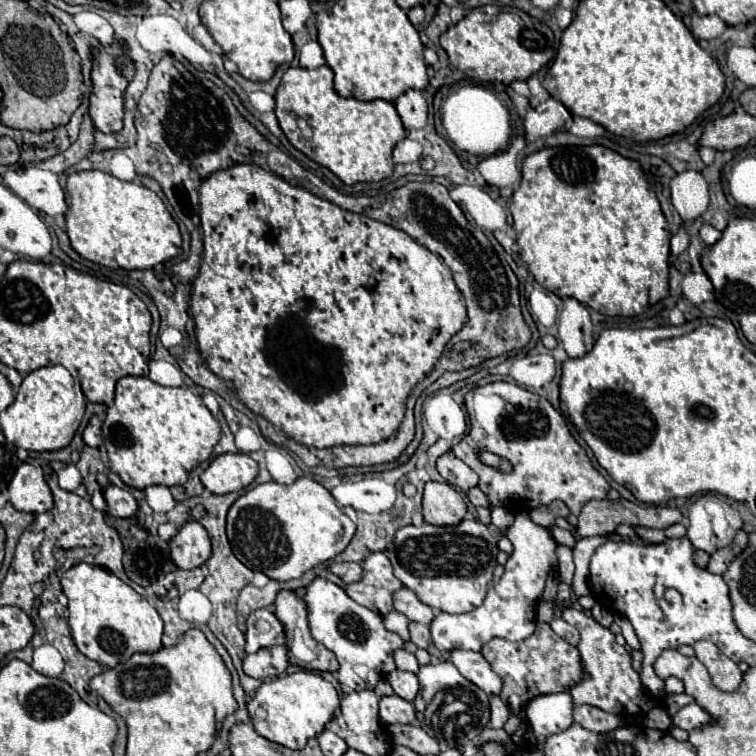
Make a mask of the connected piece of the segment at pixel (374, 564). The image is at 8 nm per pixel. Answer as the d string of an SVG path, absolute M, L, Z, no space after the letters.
M372 552L364 562L364 576L356 584L348 584L346 592L360 606L386 616L394 610L392 594L400 590L402 582L392 574L392 564L384 552Z

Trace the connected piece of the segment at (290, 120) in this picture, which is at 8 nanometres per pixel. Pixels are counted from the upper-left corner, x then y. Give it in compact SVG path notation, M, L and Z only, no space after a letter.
M288 68L276 92L276 116L294 148L332 170L344 184L376 182L392 176L394 146L406 138L406 130L392 102L342 98L332 86L332 68Z

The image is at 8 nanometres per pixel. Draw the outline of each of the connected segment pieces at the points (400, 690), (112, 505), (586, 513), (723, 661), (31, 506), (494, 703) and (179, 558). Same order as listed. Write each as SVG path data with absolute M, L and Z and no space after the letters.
M394 670L392 674L388 674L388 682L394 688L394 694L398 694L404 700L412 702L418 694L418 680L416 680L416 674L412 672Z
M108 486L104 490L104 500L108 504L108 514L116 518L132 518L138 512L138 502L136 498L118 486Z
M590 500L580 516L578 516L578 524L576 524L576 534L578 538L586 538L586 536L598 536L598 534L612 534L616 530L618 524L628 524L628 526L648 526L648 528L666 528L670 524L676 524L682 520L682 512L678 508L670 508L670 506L654 506L654 504L634 504L628 500Z
M702 640L702 642L694 644L694 650L696 650L696 658L708 668L712 684L716 688L720 688L722 692L738 690L738 686L742 682L742 672L728 656L724 656L718 650L716 644Z
M22 462L8 486L10 504L16 510L40 514L52 508L52 492L44 480L42 468Z
M490 696L490 712L492 712L492 716L490 716L492 728L502 728L504 722L508 720L508 716L512 714L500 696Z
M186 522L170 540L170 556L182 570L194 570L210 558L210 536L200 522Z

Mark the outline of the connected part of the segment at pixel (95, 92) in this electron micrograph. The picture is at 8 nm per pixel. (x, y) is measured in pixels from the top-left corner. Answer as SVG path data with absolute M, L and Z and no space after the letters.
M114 38L108 46L92 46L92 94L90 94L90 118L94 122L94 128L98 128L104 134L114 134L122 130L122 116L124 116L124 90L128 88L128 82L132 82L132 74L136 72L136 66L132 58L126 52L128 44L124 40Z

